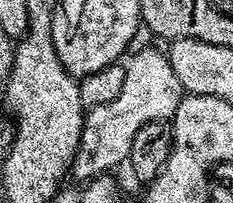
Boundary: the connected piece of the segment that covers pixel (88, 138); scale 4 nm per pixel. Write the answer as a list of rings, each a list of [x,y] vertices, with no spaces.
[[[155,46],[139,48],[135,53],[136,56],[132,60],[127,60],[124,72],[126,73],[126,81],[122,85],[122,93],[118,93],[118,97],[112,103],[106,105],[98,105],[97,107],[87,108],[84,116],[84,128],[80,134],[80,150],[76,156],[76,160],[72,163],[70,172],[71,178],[74,180],[89,181],[98,175],[111,172],[114,168],[123,164],[130,153],[130,145],[134,141],[134,133],[138,133],[138,129],[142,129],[142,125],[146,125],[150,121],[158,121],[159,119],[171,120],[172,114],[178,109],[182,98],[182,88],[178,77],[174,77],[174,69],[170,69],[170,61],[167,54],[163,50],[155,51]]]

